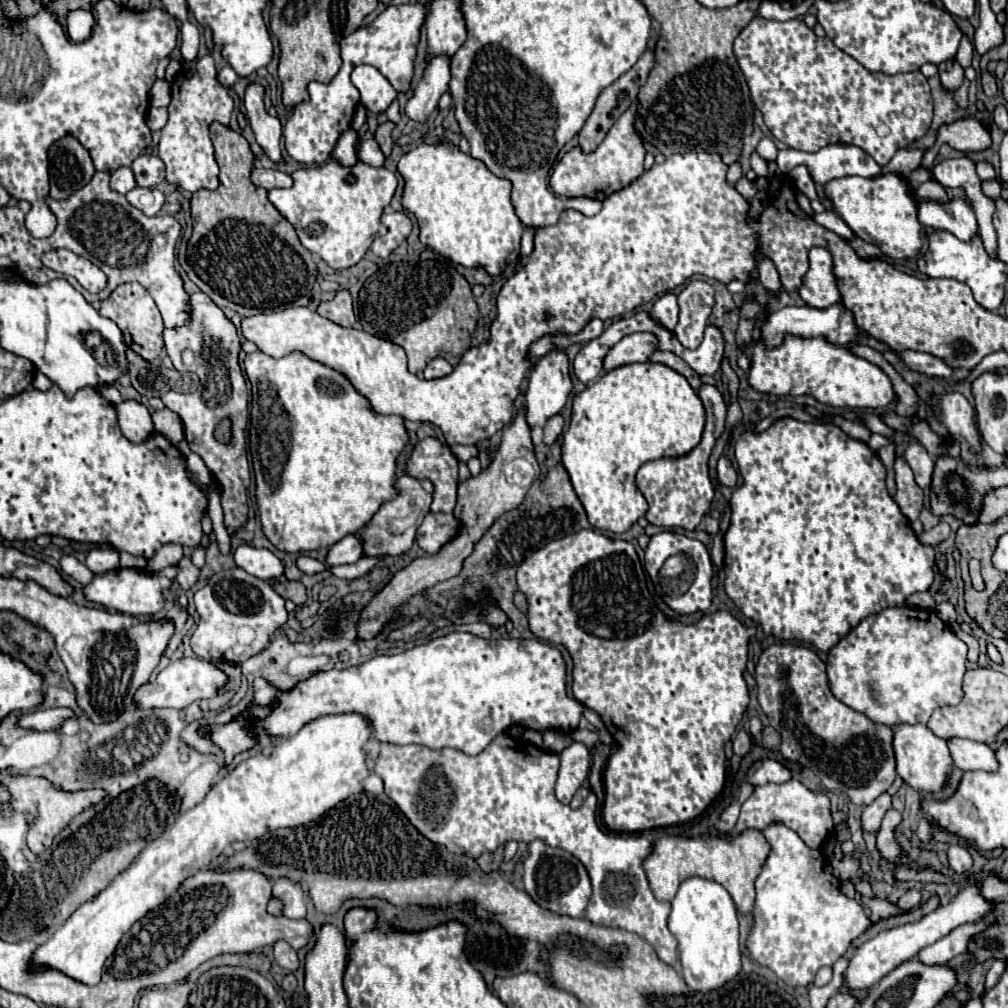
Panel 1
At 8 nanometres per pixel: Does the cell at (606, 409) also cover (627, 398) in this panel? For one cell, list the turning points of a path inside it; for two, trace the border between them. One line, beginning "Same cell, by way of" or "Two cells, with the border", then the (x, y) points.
Same cell, by way of (616, 405)

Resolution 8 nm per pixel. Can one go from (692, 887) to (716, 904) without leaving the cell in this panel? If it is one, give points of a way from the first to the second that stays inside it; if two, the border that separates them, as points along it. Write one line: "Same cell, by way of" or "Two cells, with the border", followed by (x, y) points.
Same cell, by way of (725, 901)

